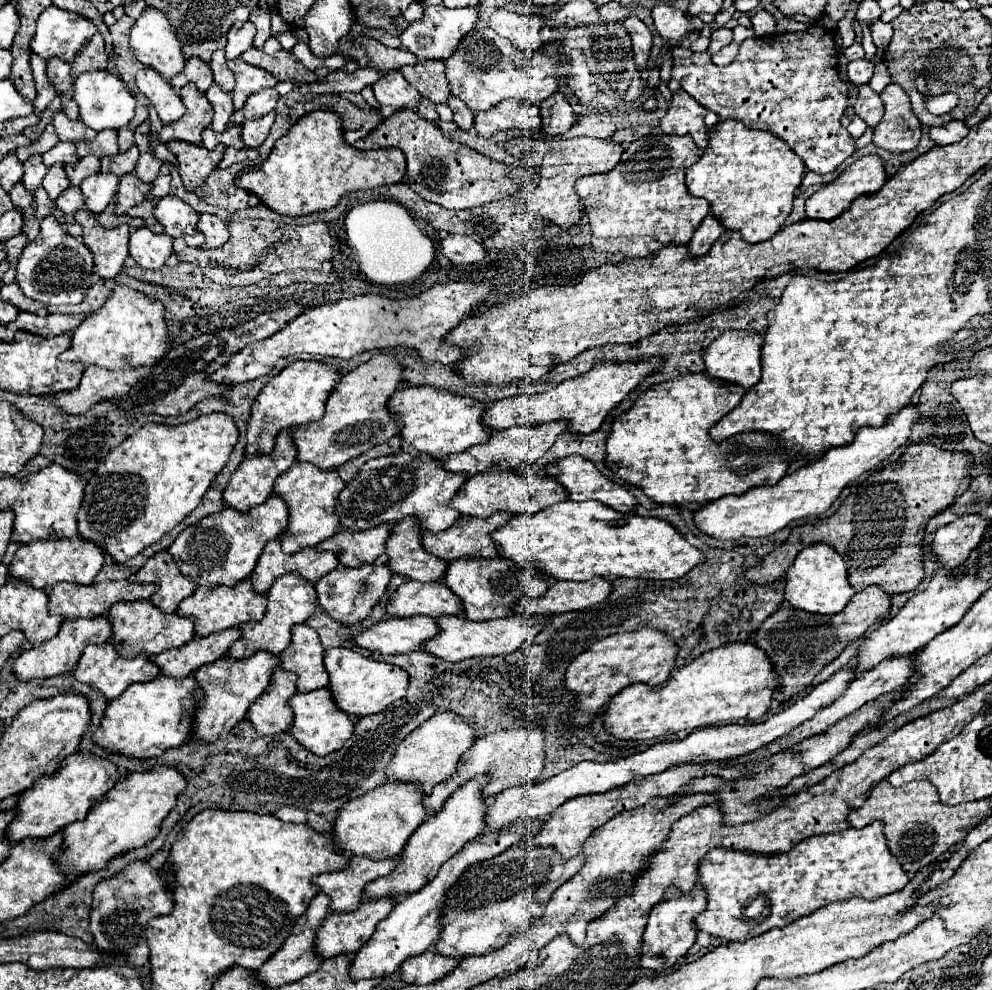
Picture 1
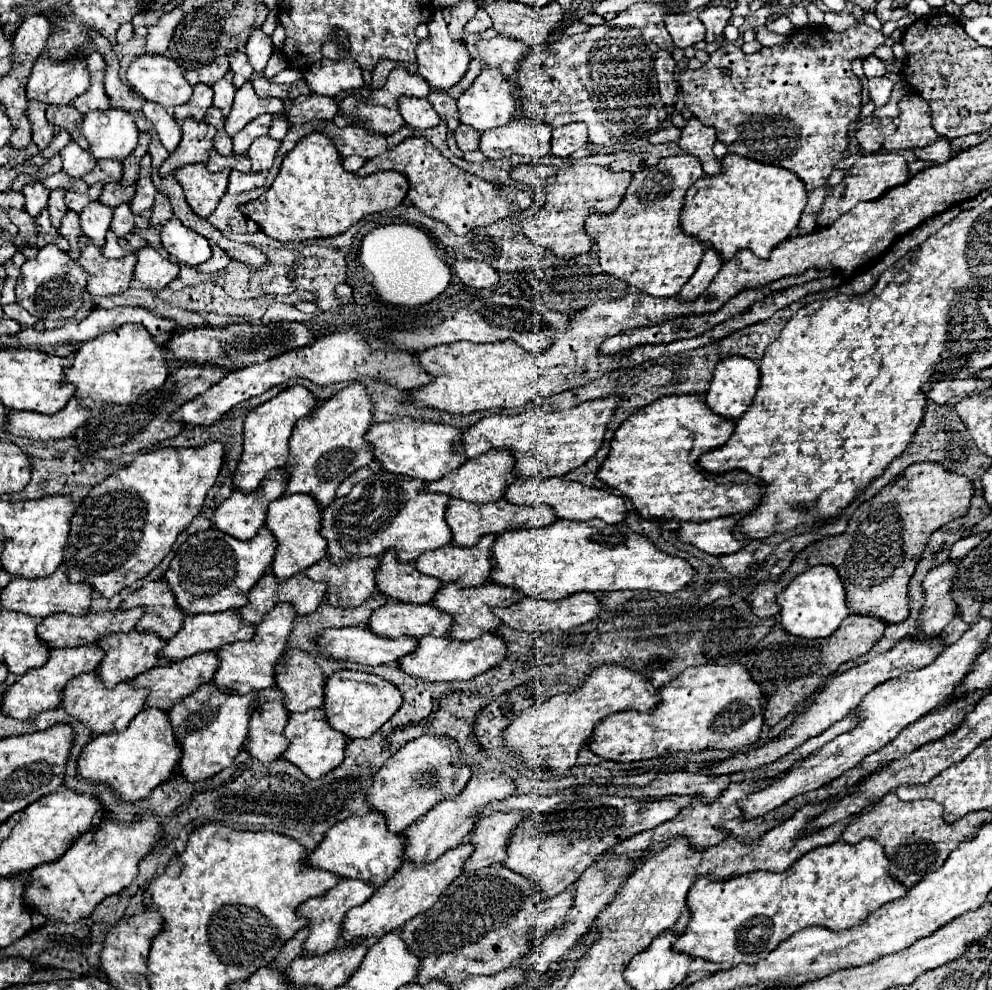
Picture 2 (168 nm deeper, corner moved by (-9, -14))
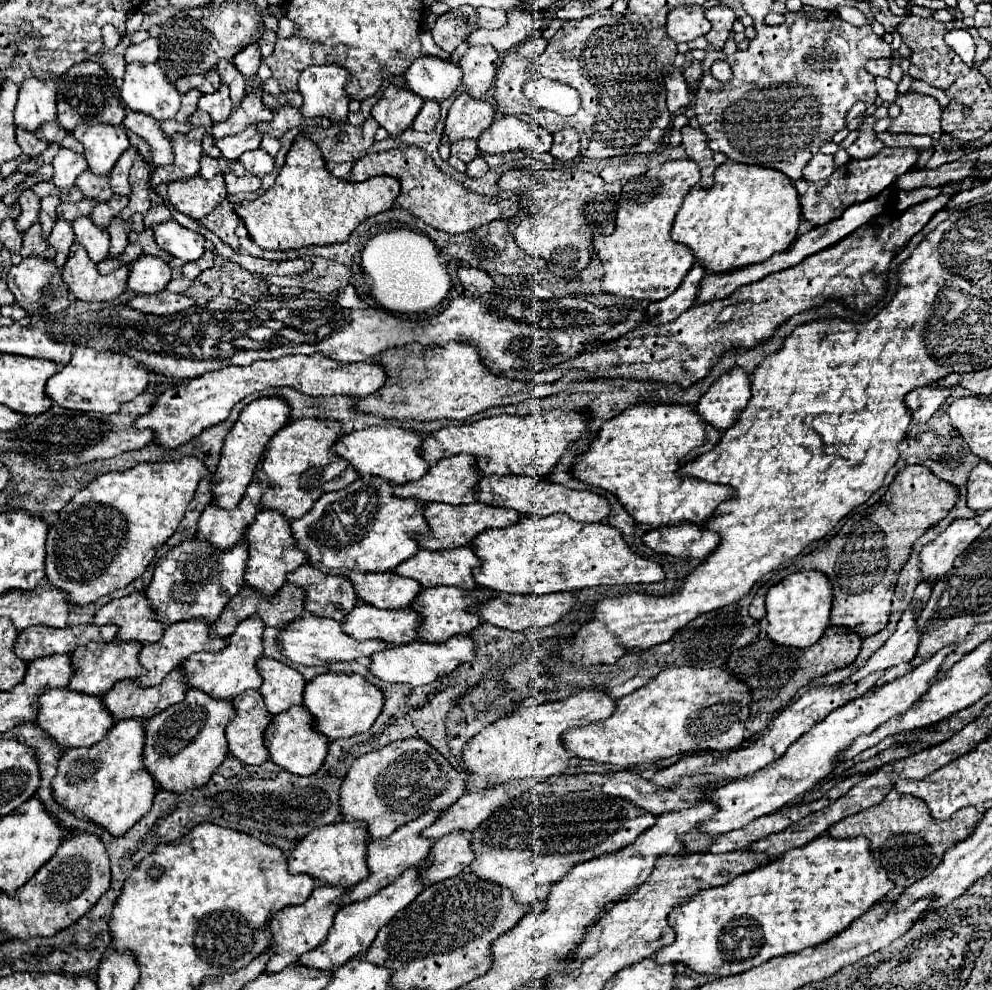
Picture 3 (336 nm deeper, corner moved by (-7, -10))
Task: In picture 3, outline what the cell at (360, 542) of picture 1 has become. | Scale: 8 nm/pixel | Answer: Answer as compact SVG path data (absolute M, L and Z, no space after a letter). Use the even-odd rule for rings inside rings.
M304 564L290 572L286 582L304 588L304 608L314 616L328 616L340 622L356 606L356 592L346 576L322 574L314 566Z

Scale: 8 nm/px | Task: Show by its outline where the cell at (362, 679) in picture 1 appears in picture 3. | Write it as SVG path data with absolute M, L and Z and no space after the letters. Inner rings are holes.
M328 672L306 682L304 706L312 714L314 728L328 740L338 740L368 732L384 706L384 698L378 688L374 688L368 680L364 680L358 674Z

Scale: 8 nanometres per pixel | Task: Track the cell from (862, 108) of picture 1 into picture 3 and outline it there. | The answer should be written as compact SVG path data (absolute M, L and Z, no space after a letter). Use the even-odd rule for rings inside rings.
M868 116L868 118L864 120L864 124L860 126L858 138L846 148L846 152L848 152L848 156L850 156L852 160L866 160L866 158L870 158L870 156L876 156L876 154L884 148L884 144L876 138L876 132L872 130L874 122L876 122L874 116Z

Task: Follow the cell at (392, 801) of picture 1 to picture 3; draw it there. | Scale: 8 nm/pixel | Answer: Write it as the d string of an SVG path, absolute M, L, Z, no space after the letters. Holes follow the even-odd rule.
M338 822L330 826L316 828L314 832L306 834L298 842L298 846L288 856L288 870L292 874L308 874L322 884L328 886L342 886L350 888L368 876L366 864L366 848L368 848L368 832L364 822Z

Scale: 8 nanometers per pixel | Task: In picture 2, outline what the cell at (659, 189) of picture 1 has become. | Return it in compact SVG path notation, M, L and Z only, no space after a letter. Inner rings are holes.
M668 156L652 168L632 174L624 200L614 212L590 212L586 216L586 234L598 246L602 270L652 296L668 298L678 294L696 272L706 248L696 236L684 234L680 224L686 190L700 176L704 176L704 170L696 156Z

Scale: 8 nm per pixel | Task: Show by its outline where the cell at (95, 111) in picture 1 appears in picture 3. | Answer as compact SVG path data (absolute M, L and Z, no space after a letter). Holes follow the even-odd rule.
M82 124L72 134L84 146L88 170L98 176L106 176L114 168L120 154L130 148L124 130L108 124Z

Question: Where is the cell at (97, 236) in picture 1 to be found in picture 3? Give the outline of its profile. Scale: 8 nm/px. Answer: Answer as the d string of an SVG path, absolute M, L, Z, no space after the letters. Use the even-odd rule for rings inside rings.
M76 242L70 248L62 280L68 284L68 292L76 300L84 302L110 302L126 290L128 266L120 266L108 276L98 274L96 264L86 256L86 250Z

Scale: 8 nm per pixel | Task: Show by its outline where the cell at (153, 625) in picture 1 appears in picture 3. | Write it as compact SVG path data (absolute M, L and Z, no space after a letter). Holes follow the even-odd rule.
M110 642L110 644L88 644L86 648L78 648L70 660L74 666L74 674L68 682L68 690L90 694L90 696L104 696L118 680L134 680L142 676L146 670L138 662L138 652L142 644L138 642Z

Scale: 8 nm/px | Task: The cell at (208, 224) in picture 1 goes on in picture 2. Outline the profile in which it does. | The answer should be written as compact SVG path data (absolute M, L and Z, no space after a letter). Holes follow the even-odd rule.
M212 244L212 258L210 258L208 262L200 264L198 270L200 270L200 272L208 272L208 274L210 274L210 272L218 272L218 270L226 268L230 260L232 260L232 258L230 258L222 248L218 248L218 246Z

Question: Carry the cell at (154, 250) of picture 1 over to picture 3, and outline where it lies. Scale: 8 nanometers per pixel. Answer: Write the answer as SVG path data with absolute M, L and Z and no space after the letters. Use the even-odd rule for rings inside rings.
M144 254L136 262L132 262L128 288L136 294L154 294L164 290L170 278L172 278L172 272L166 262Z

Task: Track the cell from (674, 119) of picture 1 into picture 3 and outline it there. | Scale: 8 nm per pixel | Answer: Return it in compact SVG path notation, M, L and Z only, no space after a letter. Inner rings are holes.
M684 126L680 132L682 132L682 148L686 150L688 158L698 164L698 168L702 172L700 186L710 188L714 184L716 164L714 164L714 152L708 148L706 134L692 126Z

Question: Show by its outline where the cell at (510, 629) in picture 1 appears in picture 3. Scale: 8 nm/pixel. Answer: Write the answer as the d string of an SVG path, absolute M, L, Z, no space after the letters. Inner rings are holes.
M460 634L460 636L452 636L450 640L438 642L438 644L410 642L404 646L394 646L382 652L374 652L374 658L370 662L370 672L374 672L374 676L390 684L424 686L444 674L450 674L460 662L470 662L470 660L474 660L474 642L470 636Z

